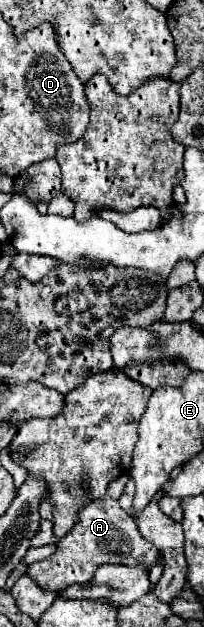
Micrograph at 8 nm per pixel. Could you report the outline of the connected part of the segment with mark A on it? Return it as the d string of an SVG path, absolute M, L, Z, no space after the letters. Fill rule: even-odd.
M127 473L113 479L107 487L107 493L101 499L81 509L79 523L73 527L73 531L69 531L63 539L59 539L57 551L53 553L53 557L47 557L45 561L37 561L29 565L27 573L43 589L61 591L73 583L89 583L91 577L95 575L95 569L101 563L125 563L125 565L141 563L145 567L153 567L157 563L159 553L155 545L145 541L145 537L141 537L135 521L119 505L119 497L125 491L127 483L129 483Z

